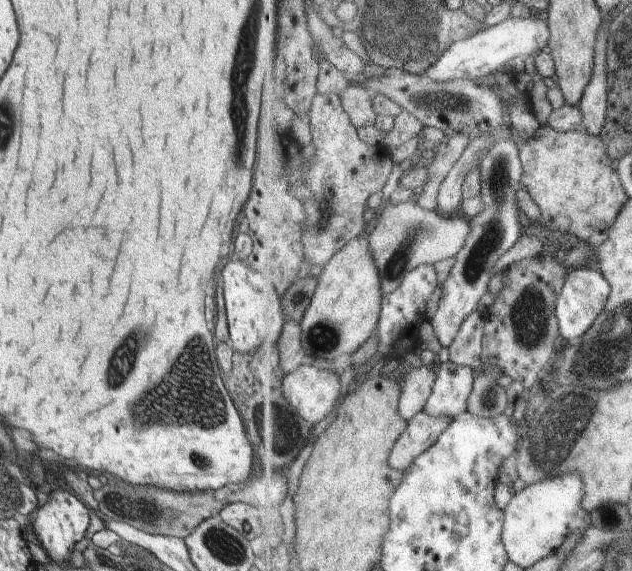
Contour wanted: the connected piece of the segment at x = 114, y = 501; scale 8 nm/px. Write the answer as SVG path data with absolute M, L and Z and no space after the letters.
M119 480L105 484L94 490L94 498L99 504L98 513L103 519L112 518L128 523L151 535L173 536L184 539L202 521L221 513L223 499L215 499L212 491L178 492L155 488L154 486L134 486Z

